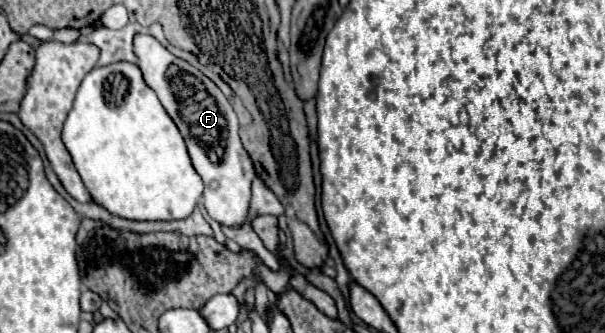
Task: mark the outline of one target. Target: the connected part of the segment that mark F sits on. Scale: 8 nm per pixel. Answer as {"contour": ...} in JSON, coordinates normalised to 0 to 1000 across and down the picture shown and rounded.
{"contour":[[[236,102],[223,108],[223,156],[230,168],[230,198],[236,210],[240,246],[246,252],[246,264],[256,270],[256,282],[266,300],[269,324],[289,360],[293,384],[299,390],[299,402],[302,402],[302,414],[309,426],[309,450],[312,450],[312,468],[319,480],[319,498],[322,498],[326,523],[332,529],[332,541],[339,553],[339,571],[336,571],[339,631],[345,637],[345,649],[352,661],[359,661],[369,679],[388,679],[392,685],[392,679],[405,673],[408,649],[412,649],[415,547],[421,535],[421,511],[418,511],[418,486],[415,486],[412,462],[398,438],[398,420],[395,420],[395,366],[392,366],[392,348],[388,348],[379,300],[365,282],[365,270],[345,234],[339,234],[326,204],[312,198],[306,180],[289,174],[256,114],[236,108]]]}

